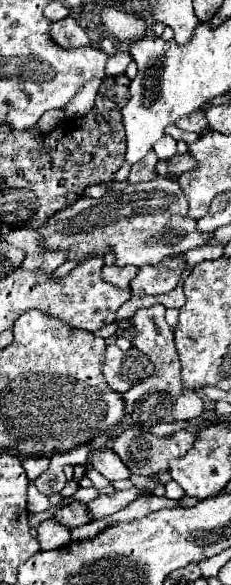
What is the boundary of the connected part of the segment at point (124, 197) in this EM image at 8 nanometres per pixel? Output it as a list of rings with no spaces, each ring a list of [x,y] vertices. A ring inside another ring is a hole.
[[[170,177],[128,185],[124,191],[108,191],[100,199],[80,197],[74,205],[50,217],[38,231],[50,249],[68,251],[68,259],[80,259],[88,253],[104,257],[106,247],[110,247],[120,267],[160,263],[166,257],[202,247],[214,237],[214,233],[198,233],[196,221],[188,217],[186,195],[178,181]]]

